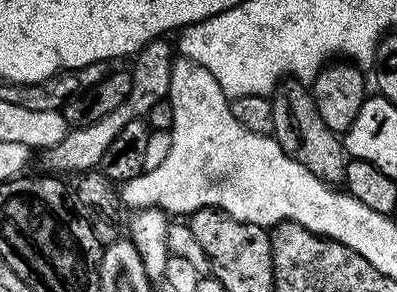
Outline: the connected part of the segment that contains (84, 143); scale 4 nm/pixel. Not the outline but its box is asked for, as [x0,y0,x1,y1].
[42,37,174,173]

